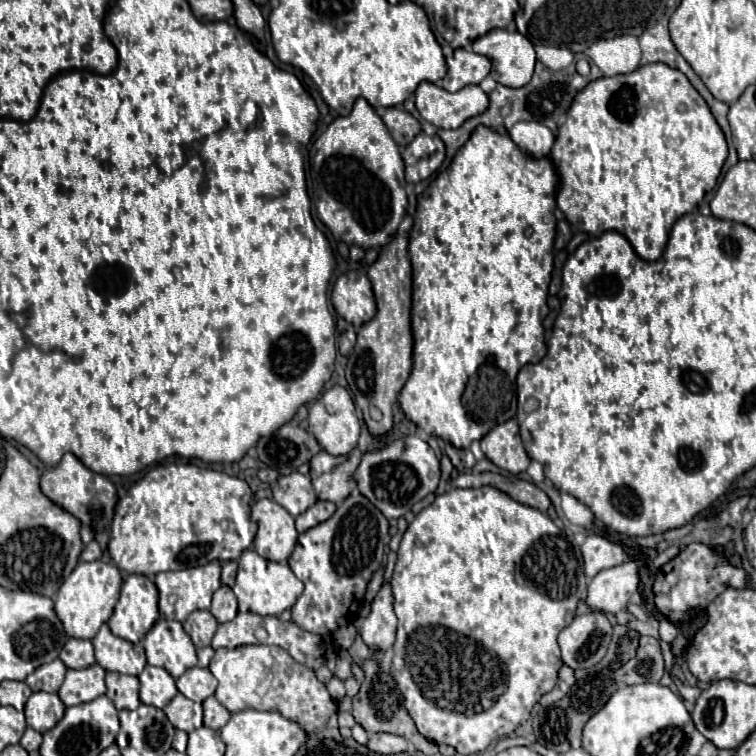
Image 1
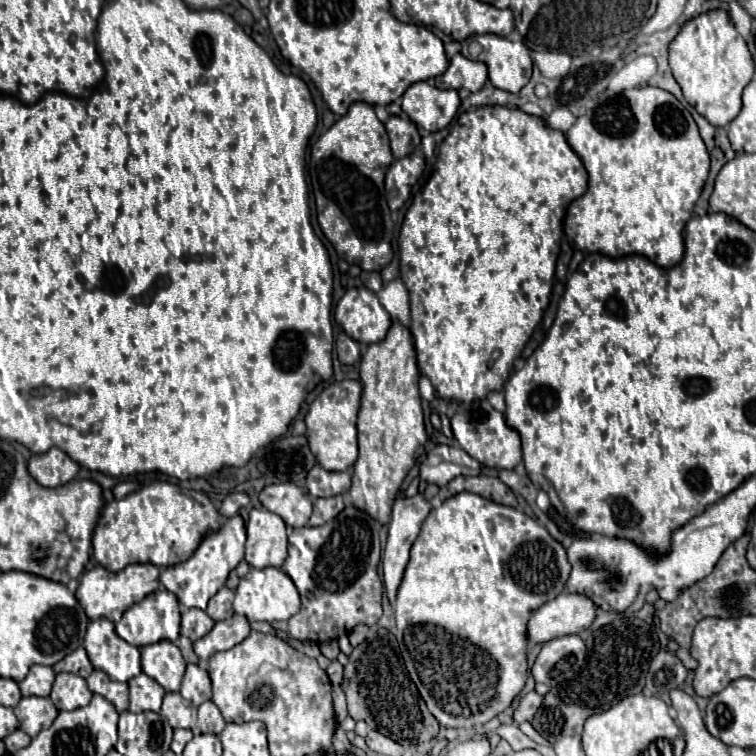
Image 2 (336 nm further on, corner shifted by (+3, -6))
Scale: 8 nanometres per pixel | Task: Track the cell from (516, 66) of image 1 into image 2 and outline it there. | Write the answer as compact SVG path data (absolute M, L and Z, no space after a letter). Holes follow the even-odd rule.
M496 34L472 36L482 44L478 56L488 66L488 78L492 86L506 92L520 92L532 76L532 56L522 42L510 42Z

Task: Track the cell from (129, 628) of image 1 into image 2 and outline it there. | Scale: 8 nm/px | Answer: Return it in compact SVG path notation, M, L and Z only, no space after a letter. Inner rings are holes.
M156 590L152 594L148 594L142 602L130 606L124 616L120 618L120 622L116 622L116 634L126 640L132 646L148 646L160 640L178 640L178 630L180 630L180 610L178 610L178 600L172 592L166 590Z

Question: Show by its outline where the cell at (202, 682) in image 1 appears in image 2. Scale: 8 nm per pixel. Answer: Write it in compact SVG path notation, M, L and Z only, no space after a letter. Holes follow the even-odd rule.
M188 664L184 680L182 680L182 690L180 694L192 702L194 706L200 706L202 702L212 698L212 690L210 690L210 678L208 672L196 664Z

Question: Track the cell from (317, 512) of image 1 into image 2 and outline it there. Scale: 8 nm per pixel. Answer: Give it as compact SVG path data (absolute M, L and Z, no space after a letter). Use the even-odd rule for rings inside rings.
M318 498L314 500L314 514L308 520L308 526L322 526L336 516L334 498Z

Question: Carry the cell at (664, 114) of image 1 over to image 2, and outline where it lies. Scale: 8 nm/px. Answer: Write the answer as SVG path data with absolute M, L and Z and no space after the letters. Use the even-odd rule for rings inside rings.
M630 88L610 98L594 100L586 114L578 116L566 132L570 148L580 156L588 172L588 190L568 206L564 218L564 234L576 250L600 252L604 256L646 256L660 268L676 266L684 256L682 230L692 216L694 204L700 198L706 176L710 172L710 156L692 114L678 102L676 96L658 88Z

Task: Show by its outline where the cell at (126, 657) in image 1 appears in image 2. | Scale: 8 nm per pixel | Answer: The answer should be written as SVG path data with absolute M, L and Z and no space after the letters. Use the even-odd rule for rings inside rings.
M106 618L90 622L84 638L84 648L96 670L106 672L112 680L128 682L142 672L140 650L114 632L114 624Z

